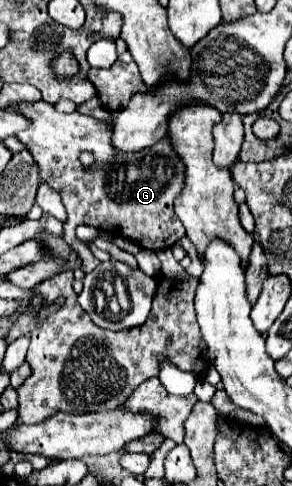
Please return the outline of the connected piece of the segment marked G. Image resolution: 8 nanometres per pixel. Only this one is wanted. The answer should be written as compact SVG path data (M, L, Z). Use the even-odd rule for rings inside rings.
M44 100L20 104L16 110L32 120L32 126L16 138L32 152L40 166L42 180L62 196L68 214L62 234L64 240L72 238L80 224L94 226L112 236L118 236L120 232L140 248L154 252L172 248L176 240L186 236L184 224L174 212L174 200L180 196L180 190L184 190L184 162L180 162L176 150L172 150L168 136L148 150L120 154L120 150L112 146L114 124L96 122L96 118L80 112L56 112L54 106ZM82 150L88 150L94 156L92 170L80 166Z

